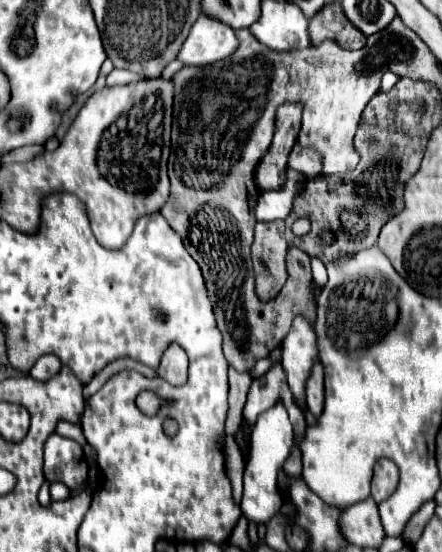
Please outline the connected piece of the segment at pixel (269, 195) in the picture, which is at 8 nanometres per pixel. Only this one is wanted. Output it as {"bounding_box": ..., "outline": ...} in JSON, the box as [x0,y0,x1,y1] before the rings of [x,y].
{"bounding_box":[257,170,303,222],"outline":[[[287,170],[287,182],[281,190],[261,192],[257,202],[257,220],[259,222],[271,222],[271,220],[285,220],[291,212],[293,198],[303,188],[303,174],[297,170]]]}

